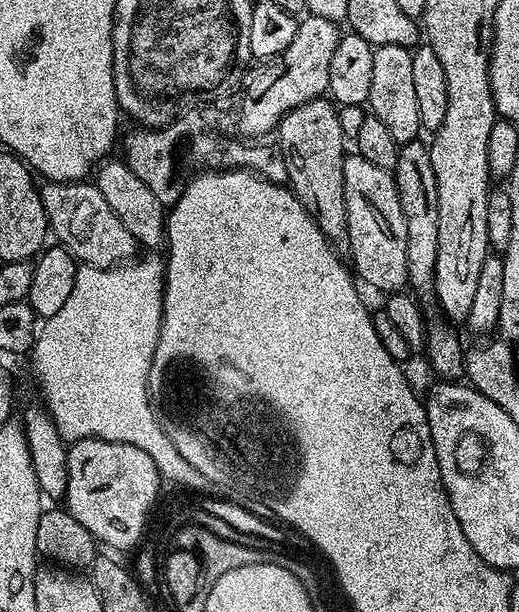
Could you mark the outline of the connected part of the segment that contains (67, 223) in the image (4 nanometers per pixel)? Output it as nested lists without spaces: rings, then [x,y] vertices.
[[[45,181],[39,191],[42,208],[46,212],[54,238],[56,234],[55,241],[69,250],[77,263],[110,270],[137,257],[136,237],[128,231],[126,224],[122,224],[122,220],[118,220],[114,208],[106,204],[102,192],[98,192],[91,181]]]

